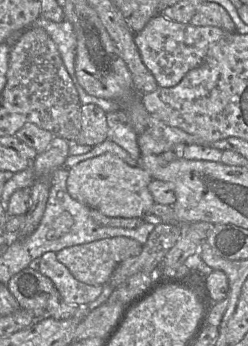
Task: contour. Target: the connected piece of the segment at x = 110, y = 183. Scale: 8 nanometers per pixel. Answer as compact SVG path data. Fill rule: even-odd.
M105 153L70 168L67 191L73 199L108 217L144 219L155 204L148 189L152 180L151 175L140 165L128 165L117 156Z

